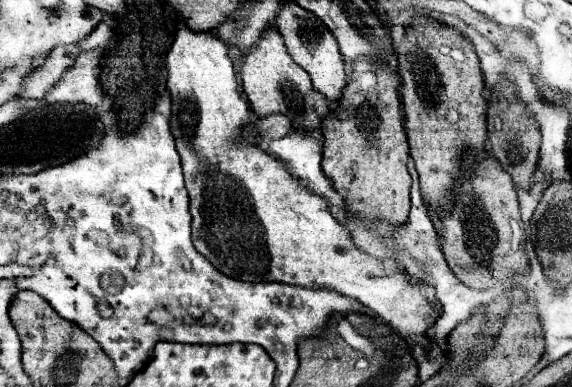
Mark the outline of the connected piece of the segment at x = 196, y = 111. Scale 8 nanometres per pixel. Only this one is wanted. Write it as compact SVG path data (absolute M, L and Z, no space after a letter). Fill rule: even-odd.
M184 22L178 28L176 40L168 52L166 58L166 66L168 66L168 92L172 98L172 120L170 120L170 128L172 128L172 136L176 140L176 150L182 158L182 170L184 170L184 182L186 182L186 190L190 196L190 214L192 214L192 242L194 248L222 274L236 278L236 280L244 280L244 282L282 282L282 284L294 284L294 286L306 286L306 288L326 288L326 290L334 290L338 294L356 298L358 302L366 304L366 308L370 308L376 316L380 316L382 320L386 320L394 330L398 330L402 336L408 336L410 340L416 340L418 344L424 344L424 332L428 330L428 324L432 324L432 320L436 320L436 308L432 308L432 288L420 288L414 286L410 276L406 272L400 272L400 268L396 266L394 260L384 260L378 262L374 256L368 256L366 252L360 252L350 236L348 230L338 224L336 218L332 218L332 214L328 212L328 202L322 196L312 196L306 188L300 188L300 184L296 184L296 180L288 174L284 162L280 162L278 158L262 152L258 146L242 146L240 144L240 128L246 124L246 116L250 114L250 106L248 102L236 92L236 74L234 74L234 66L228 54L228 44L214 36L212 32L194 32L190 30Z

